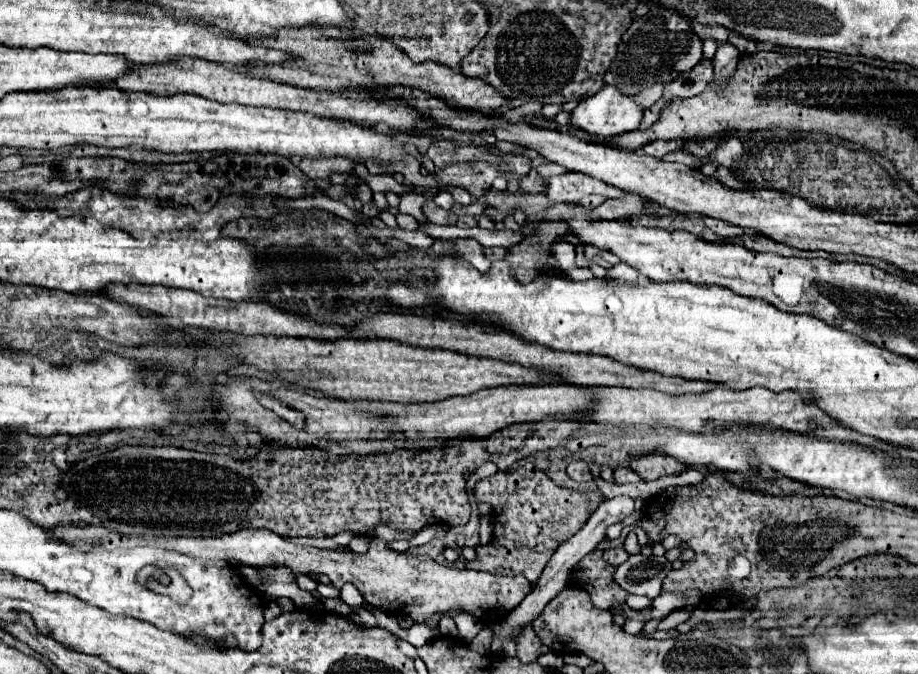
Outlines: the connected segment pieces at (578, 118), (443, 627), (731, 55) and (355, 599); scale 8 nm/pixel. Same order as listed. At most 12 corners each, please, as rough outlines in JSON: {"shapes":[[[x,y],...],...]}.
{"shapes":[[[603,86],[571,112],[571,124],[599,138],[637,130],[643,108]],[[449,616],[439,620],[443,636],[457,638],[457,626]],[[719,42],[713,58],[715,82],[735,70],[739,50],[731,42]],[[353,584],[341,588],[343,602],[349,606],[363,606],[363,596]]]}

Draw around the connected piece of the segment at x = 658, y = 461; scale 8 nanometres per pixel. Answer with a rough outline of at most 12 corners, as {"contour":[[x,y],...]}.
{"contour":[[645,454],[631,460],[645,482],[679,474],[679,466],[665,454]]}

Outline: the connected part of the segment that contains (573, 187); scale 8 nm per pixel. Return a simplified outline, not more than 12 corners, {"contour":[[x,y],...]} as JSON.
{"contour":[[579,172],[549,178],[551,198],[577,202],[587,194],[624,192]]}

